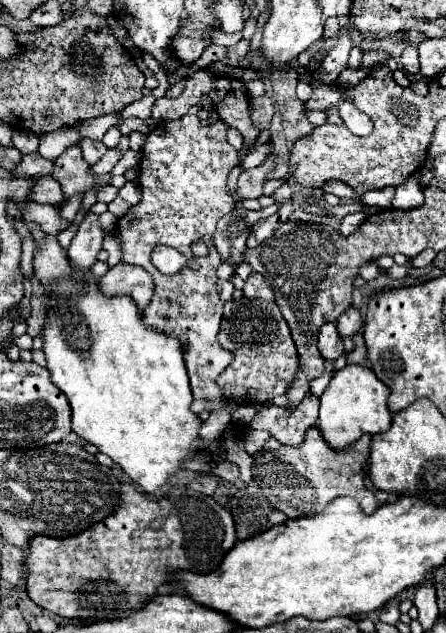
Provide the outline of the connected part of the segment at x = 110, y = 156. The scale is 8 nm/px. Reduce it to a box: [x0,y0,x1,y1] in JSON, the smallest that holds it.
[90,148,120,174]

